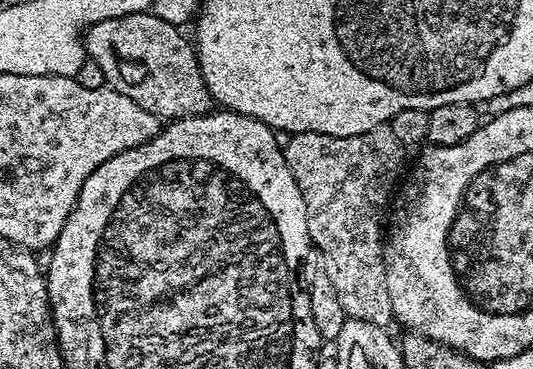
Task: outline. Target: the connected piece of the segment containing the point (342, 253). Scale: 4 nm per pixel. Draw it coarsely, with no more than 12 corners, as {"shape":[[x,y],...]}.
{"shape":[[391,127],[283,145],[349,320],[387,329]]}

